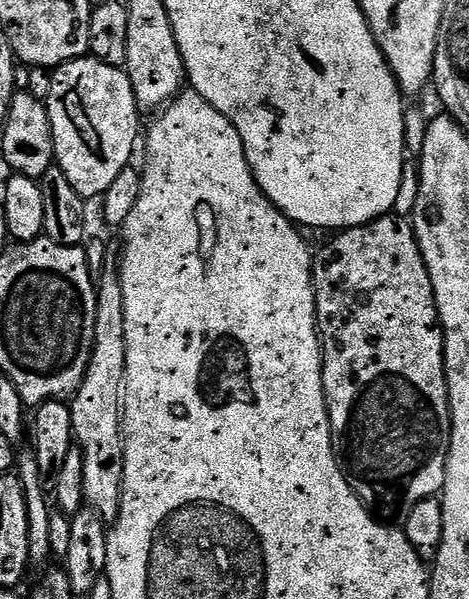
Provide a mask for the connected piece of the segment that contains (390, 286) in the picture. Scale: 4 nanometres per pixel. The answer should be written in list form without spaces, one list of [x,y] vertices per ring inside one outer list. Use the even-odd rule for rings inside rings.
[[[394,216],[377,217],[377,219],[370,221],[366,225],[356,226],[355,229],[341,230],[337,235],[331,236],[334,238],[319,253],[317,250],[314,257],[314,302],[318,312],[318,340],[322,343],[322,386],[326,396],[326,410],[330,416],[330,438],[334,444],[334,456],[338,458],[338,464],[342,466],[348,483],[354,488],[354,494],[383,523],[405,523],[412,511],[412,507],[416,507],[416,503],[420,503],[429,497],[438,497],[446,487],[446,464],[450,458],[450,388],[446,385],[446,339],[442,336],[442,326],[438,323],[438,308],[436,307],[436,299],[432,291],[432,279],[428,275],[428,267],[422,258],[422,252],[414,234],[414,226],[407,218],[405,221],[402,217]]]

